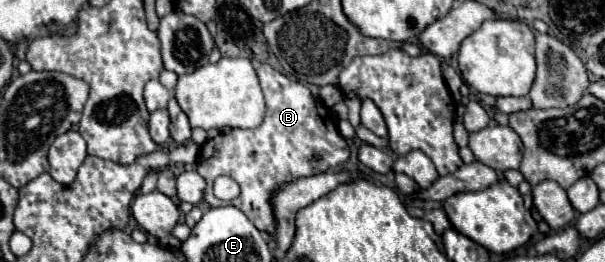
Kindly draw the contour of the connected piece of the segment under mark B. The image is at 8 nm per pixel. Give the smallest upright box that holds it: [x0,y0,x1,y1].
[196,65,348,235]

